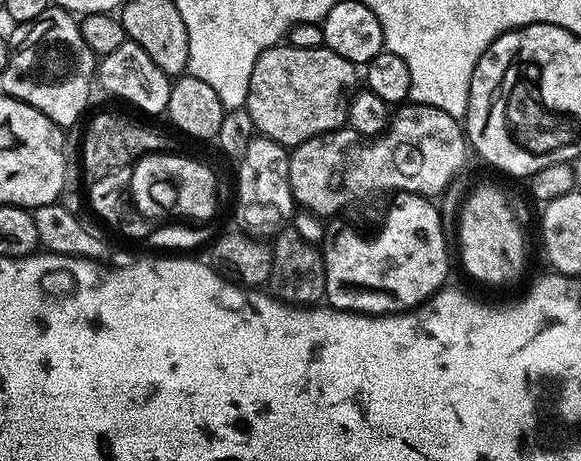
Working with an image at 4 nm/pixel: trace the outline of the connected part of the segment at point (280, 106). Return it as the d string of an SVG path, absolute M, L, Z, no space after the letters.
M278 44L264 50L251 68L251 84L247 88L244 110L253 121L254 131L262 138L275 140L279 145L292 148L311 140L316 134L330 134L346 125L349 100L359 82L359 70L354 63L343 60L339 52L331 52L327 47L295 48L288 44Z

